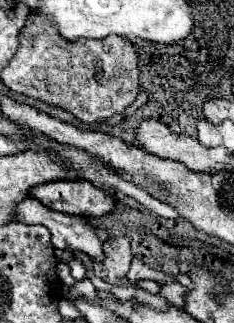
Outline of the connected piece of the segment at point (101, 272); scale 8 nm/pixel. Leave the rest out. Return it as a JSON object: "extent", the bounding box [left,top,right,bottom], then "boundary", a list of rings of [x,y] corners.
{"extent":[94,237,132,285],"boundary":[[[108,237],[104,251],[106,251],[106,259],[100,265],[96,265],[94,271],[106,283],[116,285],[130,269],[130,261],[132,261],[130,241],[126,237],[118,237],[118,239]]]}

